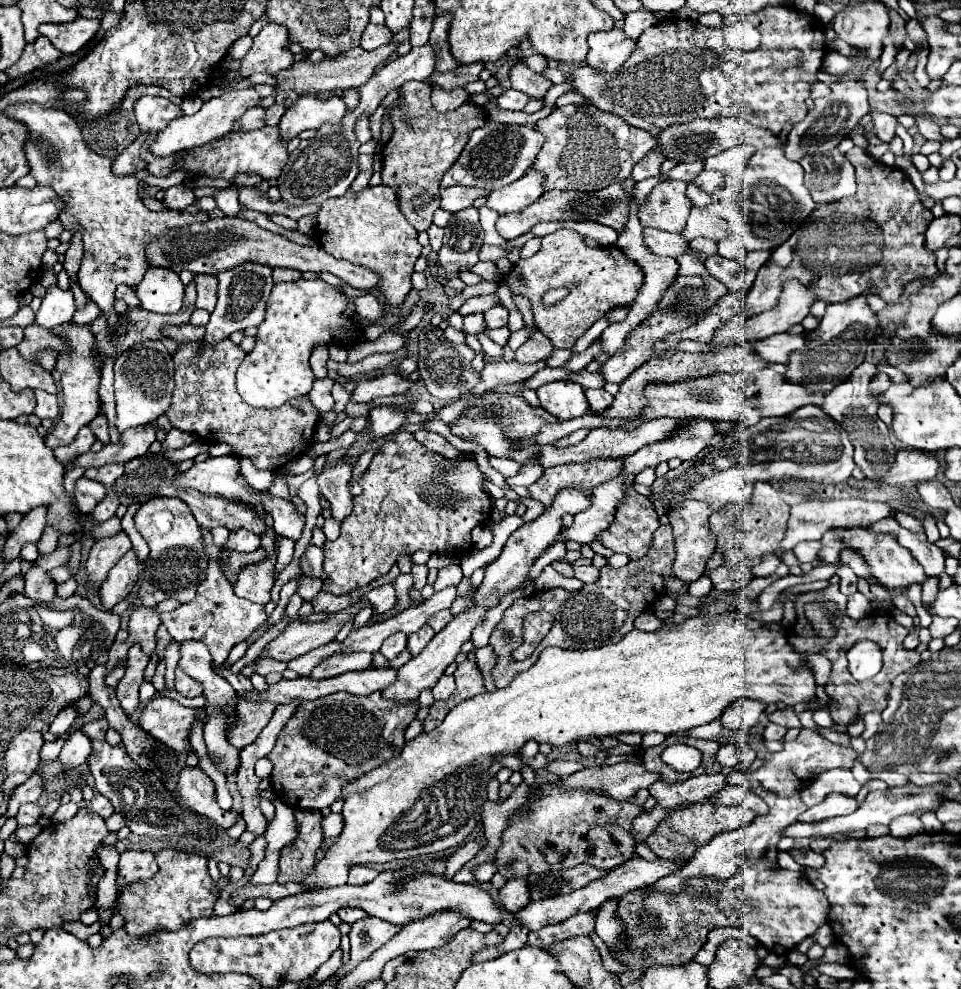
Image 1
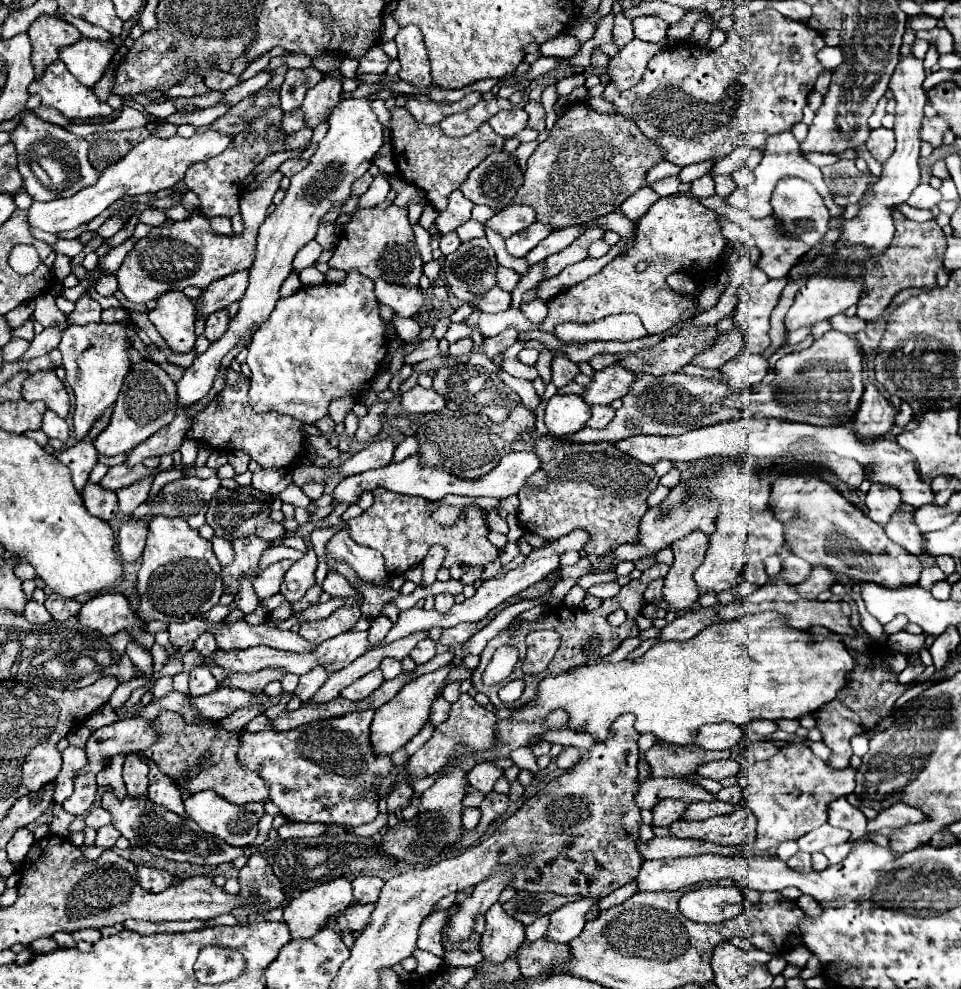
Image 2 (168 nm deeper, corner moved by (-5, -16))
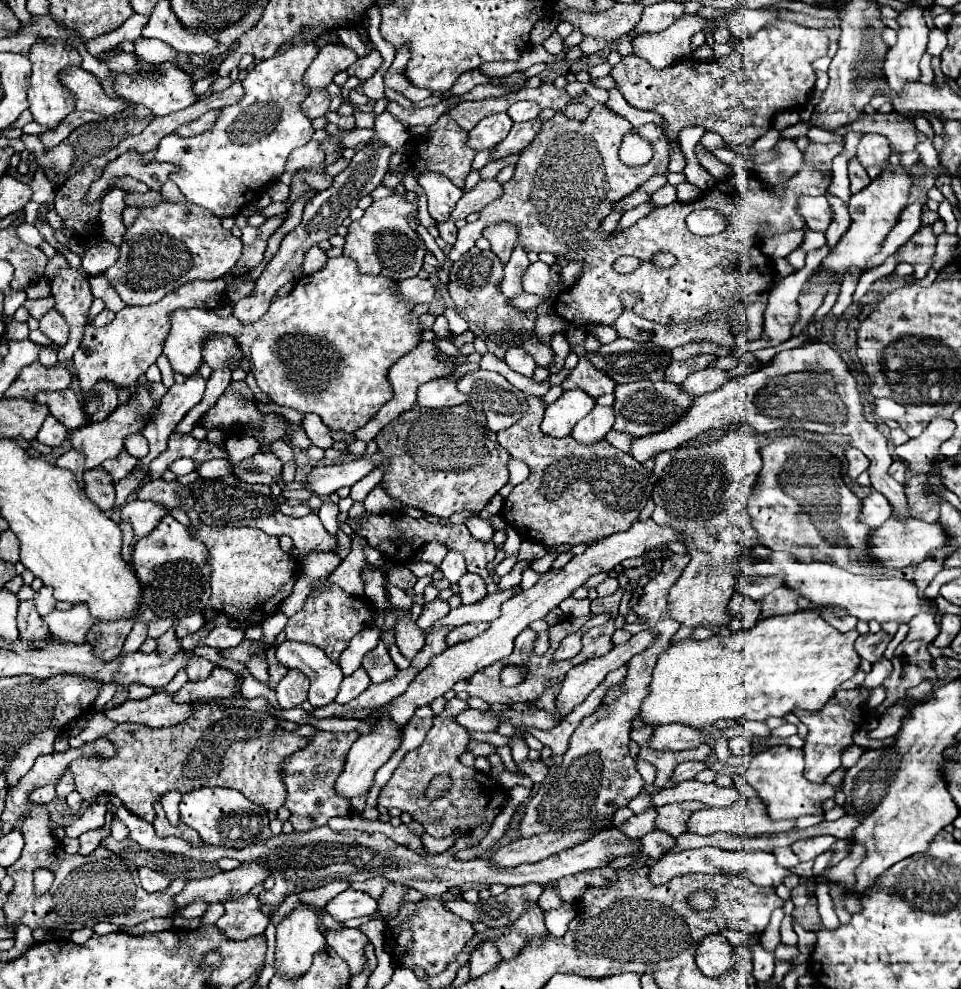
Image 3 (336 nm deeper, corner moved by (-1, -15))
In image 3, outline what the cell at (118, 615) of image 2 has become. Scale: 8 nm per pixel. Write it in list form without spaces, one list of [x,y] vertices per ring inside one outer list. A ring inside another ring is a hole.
[[[77,603],[67,611],[51,611],[43,617],[53,639],[61,643],[85,643],[87,631],[97,623],[97,619],[89,613],[85,603]]]

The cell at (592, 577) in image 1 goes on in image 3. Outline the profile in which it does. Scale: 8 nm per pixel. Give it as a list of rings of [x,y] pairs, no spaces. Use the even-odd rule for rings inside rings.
[[[607,577],[607,579],[605,579],[601,585],[597,585],[597,593],[599,593],[599,597],[613,595],[613,593],[617,591],[617,587],[619,587],[617,579],[613,579],[613,577]]]

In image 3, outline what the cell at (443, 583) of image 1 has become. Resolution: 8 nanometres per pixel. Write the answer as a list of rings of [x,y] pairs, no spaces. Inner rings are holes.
[[[435,599],[435,601],[431,601],[431,603],[427,603],[425,607],[423,607],[423,613],[419,615],[419,619],[417,619],[417,625],[419,625],[419,629],[429,629],[437,619],[441,619],[443,615],[447,615],[449,613],[449,603],[447,601],[443,601],[443,599]]]

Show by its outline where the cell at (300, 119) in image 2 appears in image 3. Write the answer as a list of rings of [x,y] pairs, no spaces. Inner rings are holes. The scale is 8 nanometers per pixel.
[[[311,91],[309,93],[309,99],[305,99],[301,103],[301,111],[309,119],[323,117],[329,111],[329,95],[327,95],[327,91]]]

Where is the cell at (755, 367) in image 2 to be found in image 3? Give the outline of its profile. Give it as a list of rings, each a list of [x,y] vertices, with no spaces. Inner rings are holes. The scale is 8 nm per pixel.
[[[707,367],[703,371],[697,371],[697,373],[689,375],[689,379],[685,379],[685,383],[683,383],[683,391],[691,393],[693,397],[699,397],[703,393],[709,393],[709,391],[715,391],[715,389],[723,387],[729,379],[731,379],[729,371]]]

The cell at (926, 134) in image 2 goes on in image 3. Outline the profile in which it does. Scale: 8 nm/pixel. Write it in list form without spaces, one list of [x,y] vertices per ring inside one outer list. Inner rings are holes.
[[[889,113],[889,115],[861,115],[853,127],[845,127],[845,131],[835,131],[839,135],[845,135],[847,131],[859,131],[859,133],[879,133],[889,139],[891,147],[901,147],[901,153],[913,151],[917,141],[917,127],[911,117]]]

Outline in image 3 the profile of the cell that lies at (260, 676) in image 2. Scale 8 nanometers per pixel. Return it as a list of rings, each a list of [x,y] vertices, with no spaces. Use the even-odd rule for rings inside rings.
[[[215,667],[209,679],[201,683],[185,683],[175,693],[175,699],[177,703],[189,703],[189,701],[199,701],[199,699],[233,697],[233,695],[239,695],[239,685],[241,685],[239,673],[225,667]]]

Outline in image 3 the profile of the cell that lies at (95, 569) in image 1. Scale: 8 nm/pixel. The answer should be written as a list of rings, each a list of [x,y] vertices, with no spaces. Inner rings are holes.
[[[129,501],[121,507],[121,521],[123,523],[131,523],[135,539],[141,539],[145,535],[149,535],[159,519],[165,515],[163,507],[157,507],[155,503],[149,501]]]

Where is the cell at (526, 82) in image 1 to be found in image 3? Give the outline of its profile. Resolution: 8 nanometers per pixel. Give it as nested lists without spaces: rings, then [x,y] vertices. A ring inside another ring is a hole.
[[[531,119],[531,121],[523,121],[523,123],[513,123],[509,135],[497,145],[497,149],[493,151],[491,159],[501,159],[505,155],[523,151],[523,147],[527,147],[537,137],[539,131],[541,131],[539,119]]]

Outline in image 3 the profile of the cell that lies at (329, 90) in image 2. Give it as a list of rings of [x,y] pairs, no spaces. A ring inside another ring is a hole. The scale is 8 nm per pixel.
[[[325,45],[317,57],[313,59],[313,63],[309,65],[309,69],[303,75],[303,85],[307,89],[325,89],[333,77],[339,71],[347,71],[347,67],[357,61],[355,51],[343,47],[343,45]]]

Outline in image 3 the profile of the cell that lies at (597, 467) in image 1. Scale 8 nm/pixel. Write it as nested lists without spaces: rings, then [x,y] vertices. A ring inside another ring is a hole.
[[[525,395],[529,409],[527,413],[509,429],[503,429],[497,433],[497,439],[503,449],[509,451],[511,457],[521,459],[523,463],[529,465],[529,477],[513,487],[511,495],[505,499],[505,521],[521,533],[521,539],[531,539],[537,543],[543,543],[547,547],[553,545],[579,545],[579,543],[597,543],[613,533],[629,529],[637,519],[641,509],[645,507],[647,499],[651,497],[651,489],[657,481],[651,469],[635,461],[629,453],[619,451],[605,439],[599,439],[595,443],[579,443],[573,437],[549,437],[541,431],[541,419],[545,411],[545,401],[543,397],[533,397]]]

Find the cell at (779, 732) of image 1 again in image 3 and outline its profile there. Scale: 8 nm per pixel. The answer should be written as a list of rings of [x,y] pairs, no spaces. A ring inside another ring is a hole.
[[[733,737],[729,739],[729,749],[735,755],[743,755],[743,753],[751,753],[751,743],[745,737]]]

